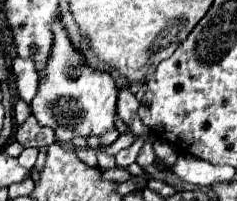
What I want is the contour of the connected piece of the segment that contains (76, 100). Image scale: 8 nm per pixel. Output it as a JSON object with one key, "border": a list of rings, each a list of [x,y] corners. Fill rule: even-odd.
{"border":[[[58,23],[58,29],[54,29],[54,53],[46,69],[46,81],[40,81],[38,93],[30,103],[38,123],[52,127],[56,133],[56,141],[62,145],[72,143],[74,135],[80,135],[84,139],[100,137],[102,145],[111,145],[120,134],[114,125],[116,101],[118,89],[112,77],[108,73],[90,69],[70,45],[62,23]]]}

